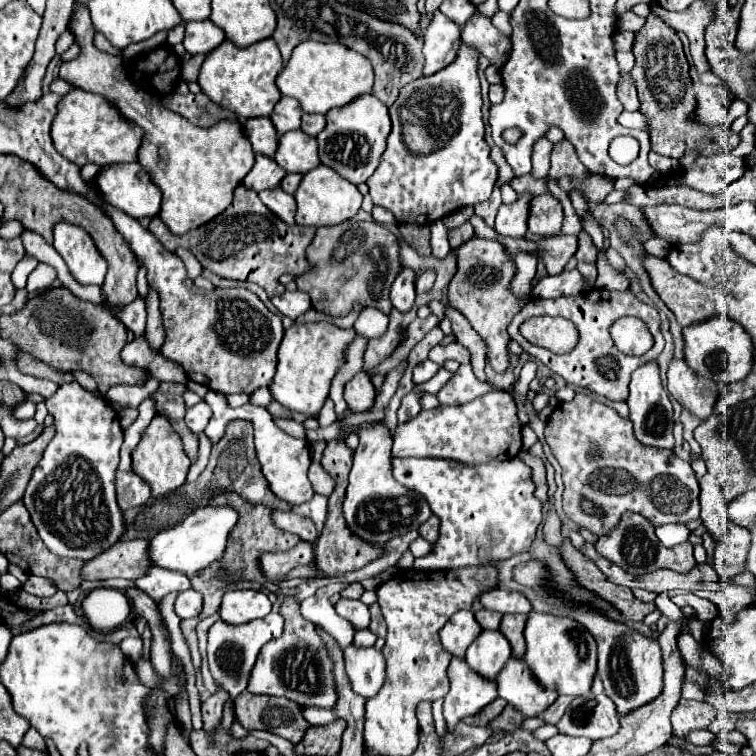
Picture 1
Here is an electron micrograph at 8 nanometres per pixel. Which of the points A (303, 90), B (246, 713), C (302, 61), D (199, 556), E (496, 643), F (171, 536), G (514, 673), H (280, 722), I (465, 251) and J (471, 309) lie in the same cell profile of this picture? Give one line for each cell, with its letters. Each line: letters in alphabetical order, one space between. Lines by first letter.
A C
B H
D F
E
G
I J

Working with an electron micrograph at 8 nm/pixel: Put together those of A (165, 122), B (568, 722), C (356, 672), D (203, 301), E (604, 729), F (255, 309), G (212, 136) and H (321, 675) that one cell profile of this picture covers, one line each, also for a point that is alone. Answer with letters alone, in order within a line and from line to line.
A G
B E
C
D F
H

